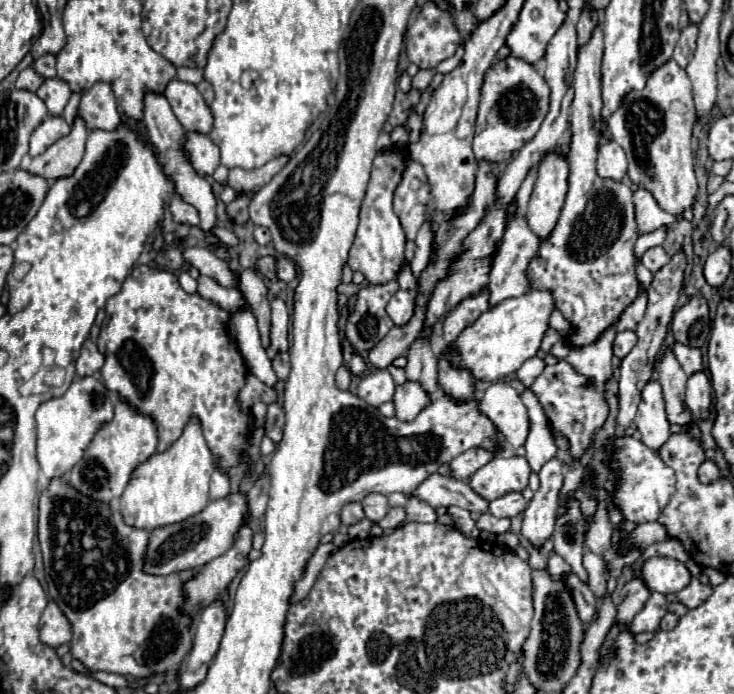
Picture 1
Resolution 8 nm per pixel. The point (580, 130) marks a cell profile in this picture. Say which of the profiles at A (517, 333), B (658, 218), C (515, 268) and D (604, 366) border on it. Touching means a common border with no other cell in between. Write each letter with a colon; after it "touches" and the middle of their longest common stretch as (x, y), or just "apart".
A: touches (547, 290)
B: touches (634, 214)
C: touches (529, 263)
D: touches (595, 339)

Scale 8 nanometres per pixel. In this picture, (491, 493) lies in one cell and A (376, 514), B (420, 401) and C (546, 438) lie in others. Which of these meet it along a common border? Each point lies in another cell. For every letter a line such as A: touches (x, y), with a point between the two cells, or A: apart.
A: apart
B: apart
C: touches (528, 462)

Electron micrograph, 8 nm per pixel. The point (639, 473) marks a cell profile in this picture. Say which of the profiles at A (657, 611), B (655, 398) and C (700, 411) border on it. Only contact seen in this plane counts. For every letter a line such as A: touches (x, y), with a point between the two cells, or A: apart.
A: apart
B: touches (645, 444)
C: apart

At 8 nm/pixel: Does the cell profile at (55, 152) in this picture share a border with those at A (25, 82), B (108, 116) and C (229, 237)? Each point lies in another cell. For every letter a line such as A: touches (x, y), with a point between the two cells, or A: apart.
A: apart
B: touches (83, 122)
C: apart

